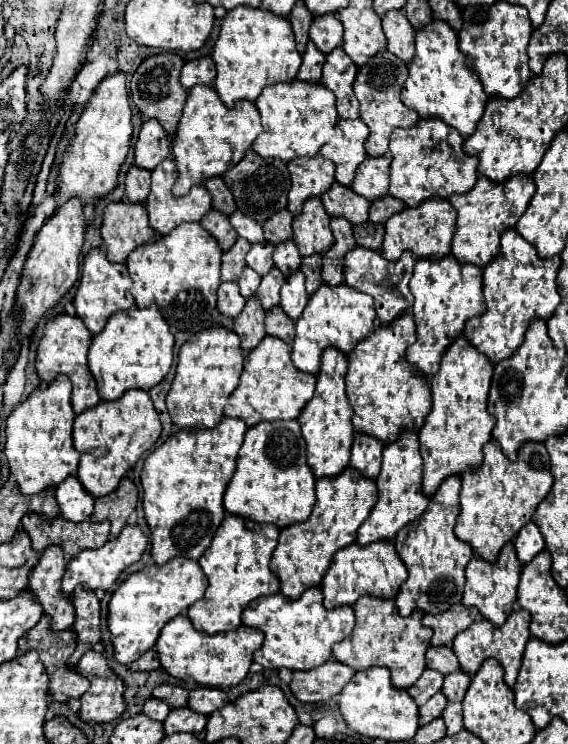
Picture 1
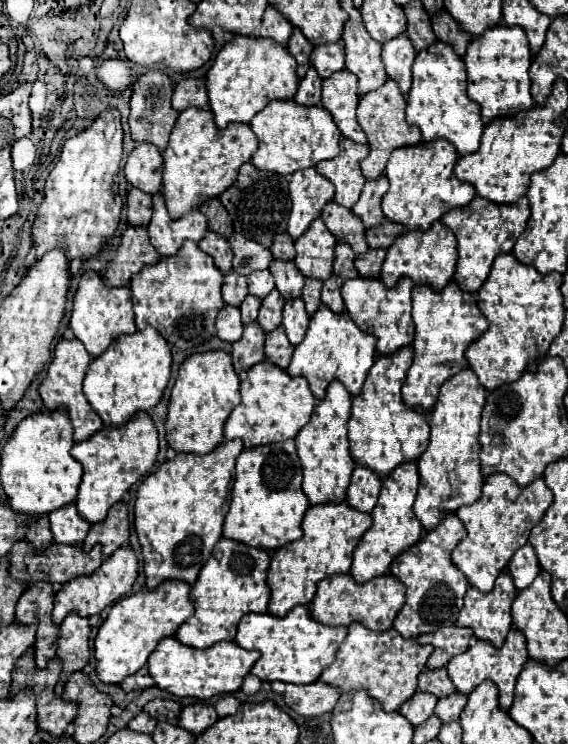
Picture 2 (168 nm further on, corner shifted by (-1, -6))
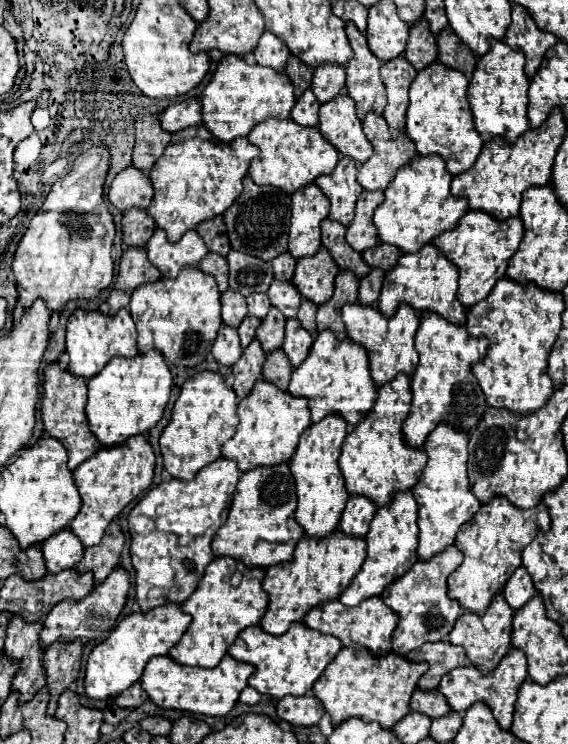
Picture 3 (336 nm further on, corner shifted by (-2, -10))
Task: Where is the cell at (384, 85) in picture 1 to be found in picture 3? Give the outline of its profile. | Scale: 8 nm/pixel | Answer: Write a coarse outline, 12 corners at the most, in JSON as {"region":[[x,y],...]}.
{"region":[[375,111],[363,133],[375,155],[357,173],[365,191],[385,191],[417,151],[405,131],[391,135]]}

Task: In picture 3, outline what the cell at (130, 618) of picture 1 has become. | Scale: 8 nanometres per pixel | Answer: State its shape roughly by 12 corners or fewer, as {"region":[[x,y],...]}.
{"region":[[179,603],[119,621],[87,659],[85,695],[117,697],[191,623]]}

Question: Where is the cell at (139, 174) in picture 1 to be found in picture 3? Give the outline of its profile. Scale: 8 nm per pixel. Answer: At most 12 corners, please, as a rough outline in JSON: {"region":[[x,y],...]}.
{"region":[[147,209],[123,213],[123,243],[145,247],[155,231]]}

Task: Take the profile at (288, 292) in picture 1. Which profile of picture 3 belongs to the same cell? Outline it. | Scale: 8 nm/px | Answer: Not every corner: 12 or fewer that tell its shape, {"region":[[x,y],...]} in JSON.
{"region":[[297,317],[285,325],[283,351],[293,367],[309,353],[313,335]]}

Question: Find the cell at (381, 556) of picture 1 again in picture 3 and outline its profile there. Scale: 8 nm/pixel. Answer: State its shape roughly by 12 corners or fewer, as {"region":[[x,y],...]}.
{"region":[[369,597],[355,607],[339,599],[309,611],[303,623],[345,647],[391,651],[399,615]]}

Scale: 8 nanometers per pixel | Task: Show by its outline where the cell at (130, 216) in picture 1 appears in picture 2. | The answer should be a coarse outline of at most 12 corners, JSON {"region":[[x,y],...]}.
{"region":[[144,227],[122,233],[106,271],[108,287],[126,287],[160,261]]}

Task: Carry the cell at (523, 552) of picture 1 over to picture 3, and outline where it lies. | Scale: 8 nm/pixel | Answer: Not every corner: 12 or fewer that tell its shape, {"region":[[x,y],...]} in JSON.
{"region":[[521,565],[509,577],[503,595],[511,609],[533,595],[531,575]]}

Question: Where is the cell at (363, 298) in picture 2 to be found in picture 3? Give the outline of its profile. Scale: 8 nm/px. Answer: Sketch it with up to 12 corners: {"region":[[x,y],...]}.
{"region":[[349,303],[349,339],[369,353],[375,385],[411,375],[417,313],[399,305],[389,317]]}

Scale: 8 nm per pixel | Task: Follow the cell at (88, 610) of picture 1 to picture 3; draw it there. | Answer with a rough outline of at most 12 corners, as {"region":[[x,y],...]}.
{"region":[[51,643],[45,651],[47,687],[55,713],[59,695],[81,671],[83,643]]}

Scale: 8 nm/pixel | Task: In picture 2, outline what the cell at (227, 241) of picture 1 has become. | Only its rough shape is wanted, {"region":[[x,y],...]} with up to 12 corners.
{"region":[[208,231],[198,247],[222,275],[232,269],[232,251],[222,235]]}

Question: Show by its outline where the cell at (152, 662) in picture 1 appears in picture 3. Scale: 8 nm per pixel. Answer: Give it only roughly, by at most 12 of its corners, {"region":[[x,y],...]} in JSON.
{"region":[[141,683],[115,697],[119,707],[139,707],[149,699]]}

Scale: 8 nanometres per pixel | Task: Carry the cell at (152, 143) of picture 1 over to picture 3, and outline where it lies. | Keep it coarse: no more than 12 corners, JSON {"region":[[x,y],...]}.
{"region":[[129,165],[107,197],[119,211],[147,209],[153,199],[147,173]]}

